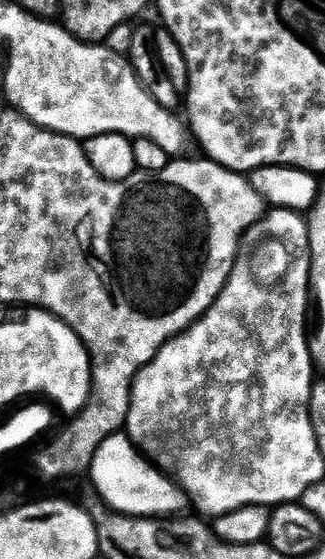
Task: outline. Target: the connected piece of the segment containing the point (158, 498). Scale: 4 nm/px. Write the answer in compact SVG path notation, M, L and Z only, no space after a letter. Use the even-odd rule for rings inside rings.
M117 433L110 436L96 450L92 458L90 476L96 491L111 510L121 515L143 515L145 517L172 517L186 507L185 498L179 486L176 486L164 473L153 467L147 458L137 449L127 434Z

